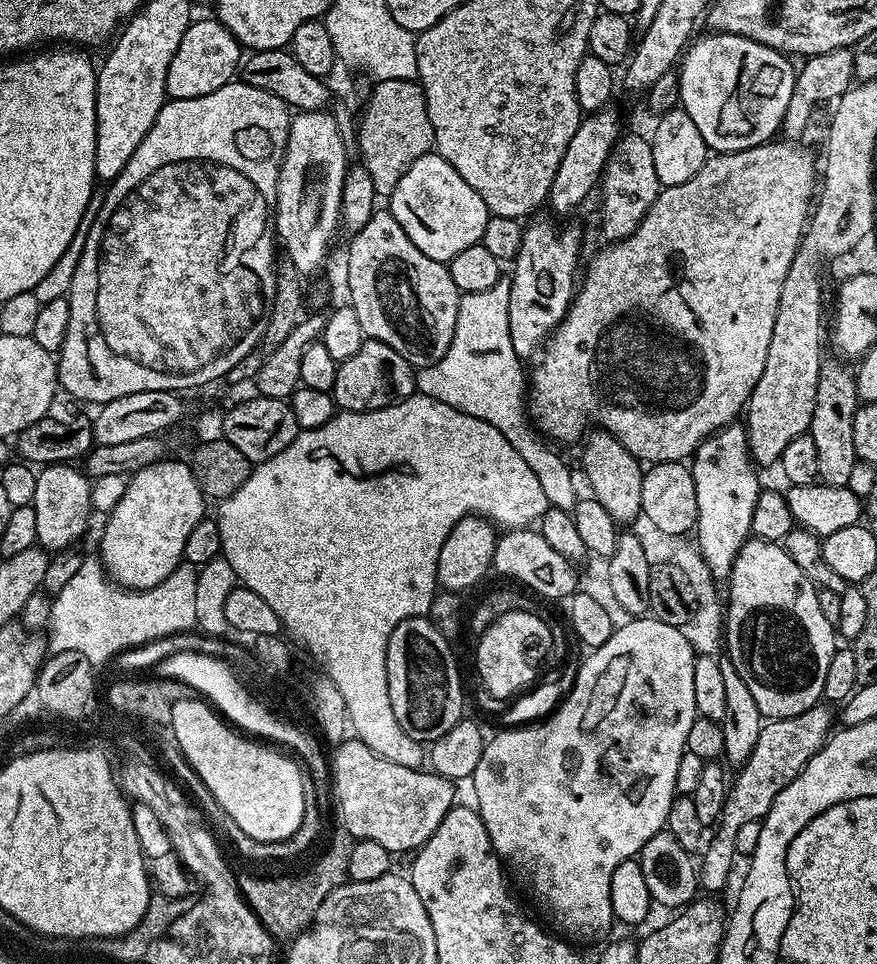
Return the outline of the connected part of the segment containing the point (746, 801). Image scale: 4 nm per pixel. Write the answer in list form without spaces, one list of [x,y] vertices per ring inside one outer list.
[[[821,702],[802,714],[794,714],[794,718],[768,720],[761,727],[758,743],[750,758],[738,769],[731,781],[724,809],[714,828],[716,833],[713,836],[711,833],[710,839],[703,845],[702,855],[699,857],[701,860],[698,860],[698,884],[705,893],[720,894],[718,892],[727,886],[728,879],[732,876],[732,867],[738,861],[738,830],[746,826],[746,822],[763,821],[774,798],[778,798],[782,789],[790,786],[790,782],[794,782],[796,775],[808,765],[810,758],[814,758],[814,754],[824,748],[824,741],[834,728],[834,712],[827,707],[831,708],[827,703]]]

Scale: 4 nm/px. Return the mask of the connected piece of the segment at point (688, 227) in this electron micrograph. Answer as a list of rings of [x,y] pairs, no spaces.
[[[776,138],[767,144],[759,144],[753,148],[747,148],[746,150],[709,155],[707,162],[698,170],[698,174],[694,174],[694,178],[690,178],[678,186],[670,186],[669,188],[661,187],[654,206],[650,206],[646,218],[642,218],[642,222],[638,226],[638,230],[634,230],[634,234],[630,234],[625,240],[618,240],[604,246],[608,248],[602,249],[601,252],[589,262],[588,273],[586,273],[585,276],[583,273],[582,283],[575,289],[572,302],[568,305],[568,312],[564,315],[564,320],[555,328],[551,336],[544,341],[542,351],[535,361],[535,363],[537,362],[536,369],[534,369],[533,372],[531,369],[530,372],[530,383],[526,388],[526,407],[530,419],[541,437],[547,438],[552,442],[561,440],[564,444],[572,444],[577,439],[577,443],[577,441],[589,431],[590,425],[588,425],[588,423],[592,423],[592,426],[595,426],[597,429],[609,432],[614,438],[618,438],[618,442],[622,442],[622,446],[626,446],[626,450],[630,450],[630,454],[634,454],[636,459],[641,462],[647,462],[649,465],[670,462],[671,460],[684,462],[695,453],[697,446],[700,445],[707,436],[712,435],[713,432],[719,432],[725,424],[733,423],[733,421],[739,417],[736,415],[738,415],[739,412],[741,415],[741,413],[745,411],[754,386],[758,386],[758,378],[762,378],[762,366],[766,366],[766,354],[770,350],[770,334],[774,334],[774,318],[778,314],[778,298],[782,294],[782,281],[786,279],[786,270],[790,270],[790,262],[794,262],[794,254],[798,250],[800,238],[804,235],[805,227],[810,219],[810,209],[814,204],[814,193],[818,188],[817,157],[815,160],[815,158],[812,157],[811,150],[803,148],[802,145],[803,143],[800,142]]]

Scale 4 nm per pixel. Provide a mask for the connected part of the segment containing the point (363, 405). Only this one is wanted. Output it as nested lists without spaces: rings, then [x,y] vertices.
[[[365,339],[364,344],[351,358],[339,361],[332,387],[332,401],[341,412],[369,412],[406,399],[416,392],[416,372],[411,364],[390,350],[386,342]]]

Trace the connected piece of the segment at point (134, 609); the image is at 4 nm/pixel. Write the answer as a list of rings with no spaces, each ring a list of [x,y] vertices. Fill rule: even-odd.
[[[85,558],[82,566],[71,576],[70,582],[61,592],[51,597],[52,613],[46,627],[46,648],[49,653],[77,652],[86,657],[94,666],[100,666],[128,648],[149,644],[179,632],[191,632],[197,627],[194,612],[194,590],[197,587],[198,568],[195,564],[182,562],[158,586],[153,588],[122,588],[104,570],[96,558]]]

